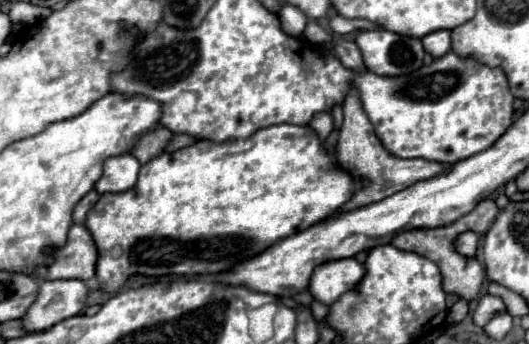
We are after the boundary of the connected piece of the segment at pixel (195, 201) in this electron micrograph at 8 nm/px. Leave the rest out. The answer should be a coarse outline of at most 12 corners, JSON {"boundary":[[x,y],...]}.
{"boundary":[[310,127],[198,141],[104,193],[96,279],[220,273],[362,185]]}

